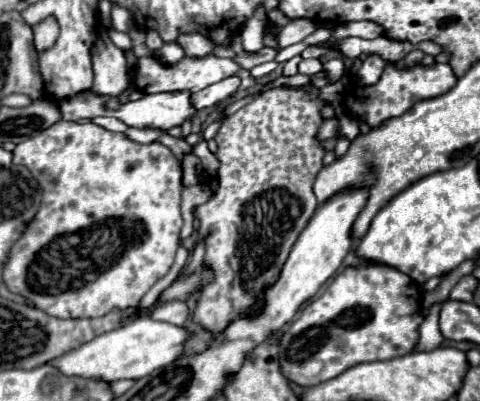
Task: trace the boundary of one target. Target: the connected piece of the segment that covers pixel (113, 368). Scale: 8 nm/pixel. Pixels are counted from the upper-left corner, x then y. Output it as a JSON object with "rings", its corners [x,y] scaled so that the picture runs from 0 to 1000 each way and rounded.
{"rings":[[[288,791],[250,820],[225,825],[167,860],[146,880],[133,880],[129,890],[108,895],[104,905],[142,940],[150,935],[175,940],[175,945],[196,940],[229,955],[246,945],[296,945],[317,925],[375,895],[383,885],[383,855],[392,845],[396,845],[396,830],[383,815],[342,805],[342,800],[321,800],[317,791]]]}

